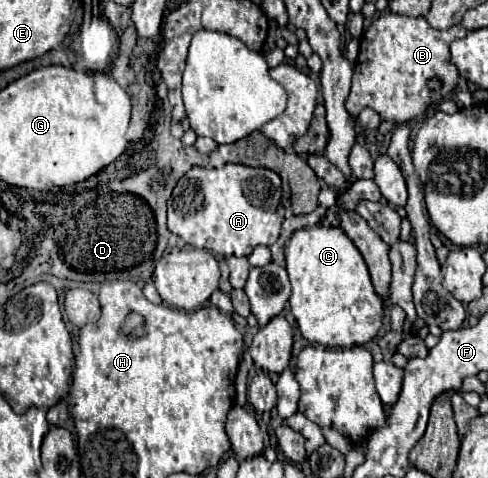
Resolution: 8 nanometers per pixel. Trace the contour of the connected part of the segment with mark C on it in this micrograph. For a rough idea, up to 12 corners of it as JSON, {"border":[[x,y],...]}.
{"border":[[341,227],[285,245],[307,341],[371,341],[383,301]]}

